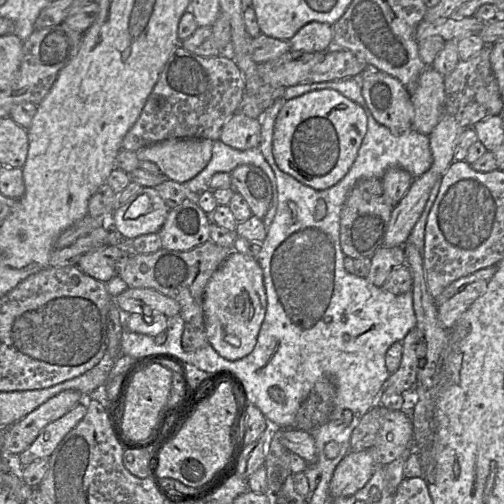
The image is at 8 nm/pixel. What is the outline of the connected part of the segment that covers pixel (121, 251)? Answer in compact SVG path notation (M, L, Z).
M129 243L126 246L103 246L84 254L78 268L87 275L107 283L117 275L116 262L129 254Z

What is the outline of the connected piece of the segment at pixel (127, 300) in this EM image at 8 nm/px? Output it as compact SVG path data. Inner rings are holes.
M127 288L115 299L124 313L139 312L143 307L149 307L166 317L180 315L180 305L177 301L151 288Z

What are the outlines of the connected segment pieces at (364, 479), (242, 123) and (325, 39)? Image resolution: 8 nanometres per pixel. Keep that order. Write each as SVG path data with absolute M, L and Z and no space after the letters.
M350 451L334 470L330 482L330 495L334 498L354 495L370 480L376 467L369 451Z
M236 112L222 127L219 140L234 149L247 150L259 148L260 138L261 121Z
M317 21L309 22L288 42L293 51L326 52L333 46L332 25Z

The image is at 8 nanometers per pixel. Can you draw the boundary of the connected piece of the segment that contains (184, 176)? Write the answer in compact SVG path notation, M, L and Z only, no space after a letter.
M169 139L136 152L139 161L155 163L167 179L185 183L201 172L212 156L210 139Z

